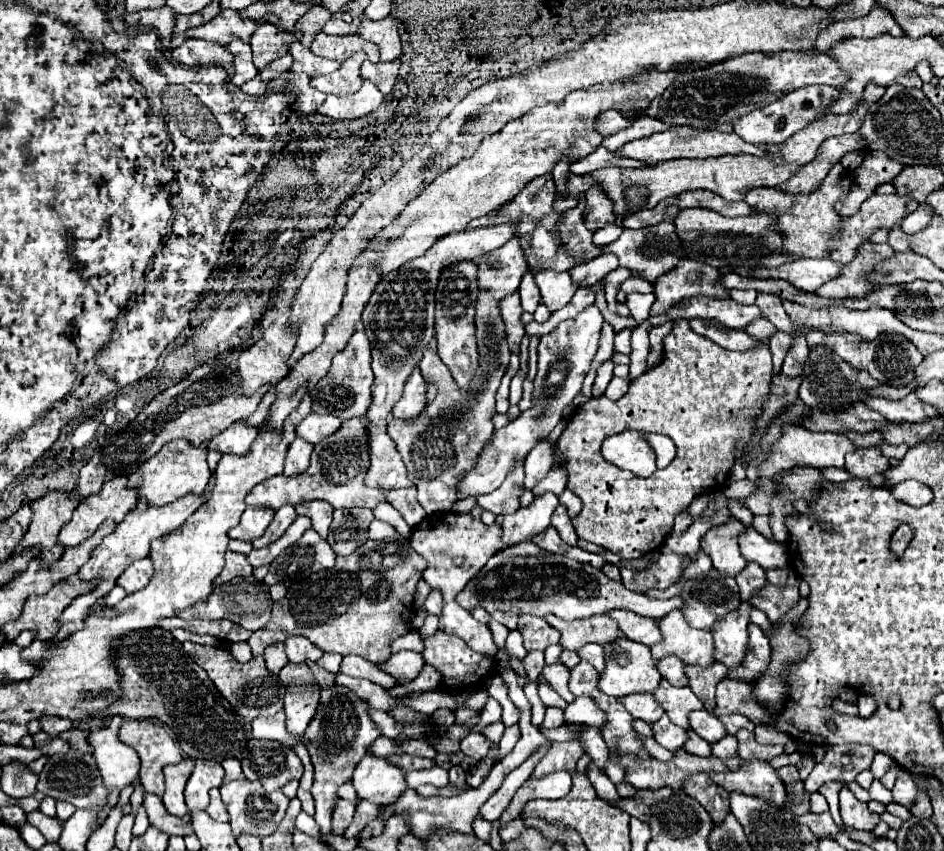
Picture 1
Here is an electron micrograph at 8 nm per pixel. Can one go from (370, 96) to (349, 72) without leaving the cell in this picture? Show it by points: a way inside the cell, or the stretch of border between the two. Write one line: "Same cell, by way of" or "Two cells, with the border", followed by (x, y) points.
Two cells, with the border (327, 95), (348, 96), (349, 94), (354, 94), (355, 92), (357, 92), (357, 90), (361, 89), (364, 79)

